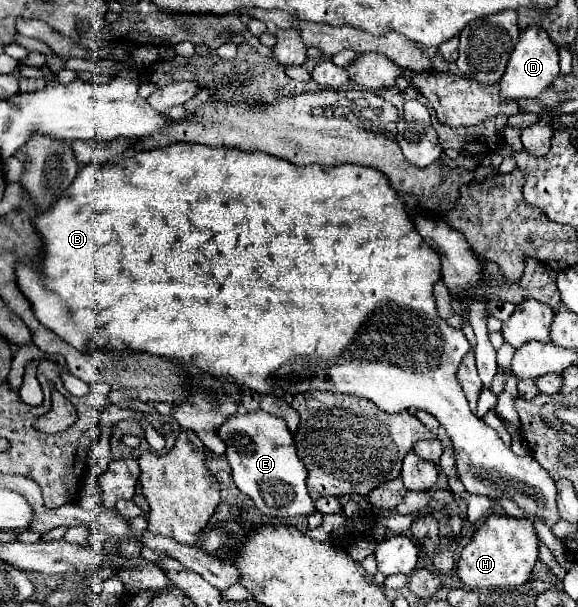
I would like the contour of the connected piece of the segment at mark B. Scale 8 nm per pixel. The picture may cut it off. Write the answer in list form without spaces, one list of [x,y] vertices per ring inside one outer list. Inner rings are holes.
[[[174,142],[170,146],[138,152],[130,148],[122,154],[120,162],[94,162],[80,168],[74,182],[68,186],[66,196],[52,204],[52,208],[46,208],[37,214],[34,228],[44,244],[44,260],[40,260],[36,268],[32,268],[32,264],[16,264],[16,284],[20,284],[20,292],[28,296],[36,318],[46,328],[56,332],[62,340],[68,340],[68,344],[72,344],[74,348],[89,352],[100,348],[116,362],[126,362],[126,356],[132,352],[174,358],[196,364],[200,370],[216,376],[216,380],[220,380],[222,384],[250,388],[254,392],[272,394],[278,398],[286,394],[296,396],[298,392],[314,388],[368,398],[380,410],[390,414],[410,408],[426,410],[434,414],[438,422],[446,428],[454,448],[456,470],[468,492],[488,498],[510,498],[520,510],[538,516],[550,528],[558,522],[560,514],[556,506],[554,478],[532,456],[516,456],[502,442],[496,430],[492,430],[476,414],[472,414],[456,378],[456,370],[472,346],[462,330],[448,326],[436,314],[432,286],[440,278],[440,258],[416,232],[408,210],[404,208],[396,190],[392,190],[392,186],[388,184],[388,178],[374,168],[354,164],[344,164],[336,168],[312,164],[300,168],[264,152],[244,152],[226,146],[214,148],[194,142]],[[98,333],[100,338],[94,342],[93,337]]]

